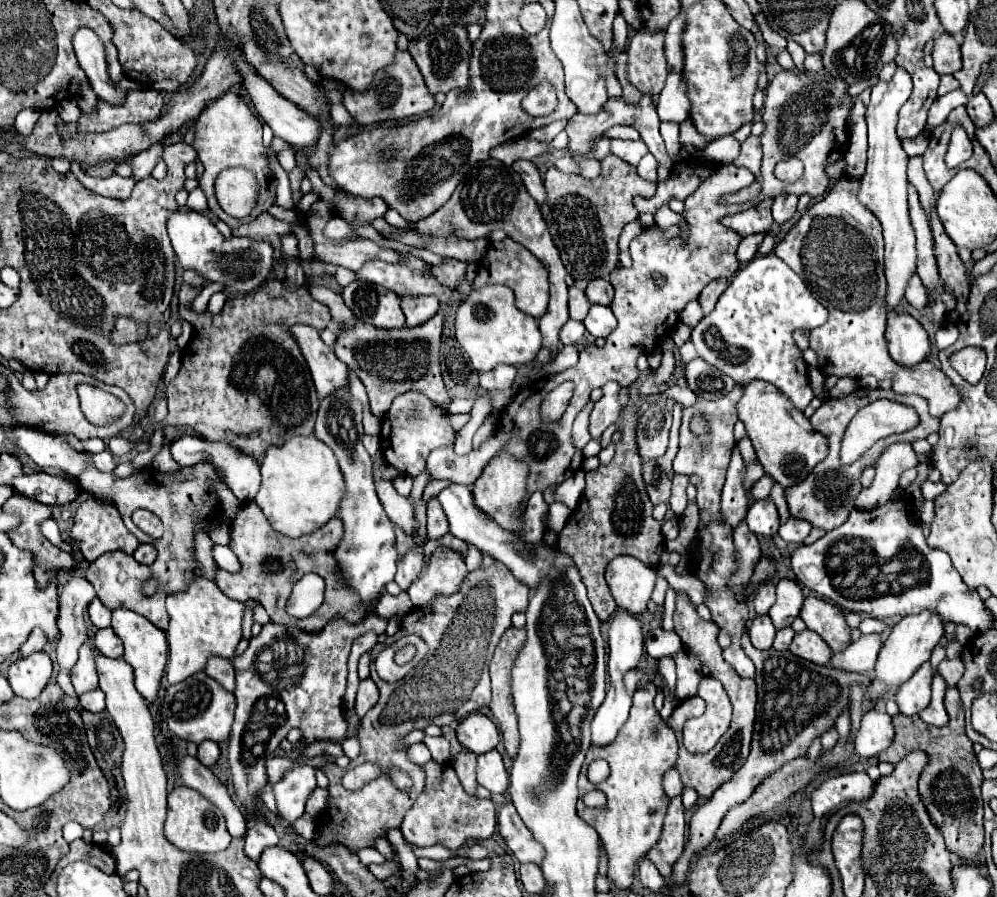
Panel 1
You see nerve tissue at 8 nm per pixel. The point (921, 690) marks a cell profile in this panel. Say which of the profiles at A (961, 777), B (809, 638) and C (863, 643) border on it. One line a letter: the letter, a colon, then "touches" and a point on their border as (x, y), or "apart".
A: touches (909, 715)
B: apart
C: apart

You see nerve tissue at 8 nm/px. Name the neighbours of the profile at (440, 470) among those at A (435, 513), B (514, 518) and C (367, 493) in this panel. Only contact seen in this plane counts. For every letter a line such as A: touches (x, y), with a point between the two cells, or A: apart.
A: apart
B: touches (476, 478)
C: apart

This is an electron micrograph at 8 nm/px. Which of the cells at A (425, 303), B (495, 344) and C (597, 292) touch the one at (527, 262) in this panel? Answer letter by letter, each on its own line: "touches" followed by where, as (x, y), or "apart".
A: apart
B: touches (514, 297)
C: apart

